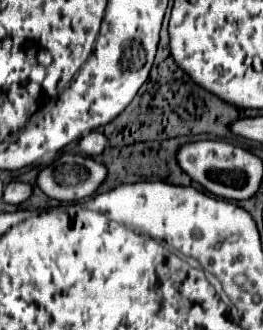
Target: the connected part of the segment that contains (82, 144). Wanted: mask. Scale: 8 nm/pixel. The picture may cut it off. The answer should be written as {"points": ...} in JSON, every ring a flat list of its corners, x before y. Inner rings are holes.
{"points":[[89,132,87,136,83,136,83,138,77,142,77,150,81,150,81,152,87,154,87,156,97,156,97,154,103,152,105,144,107,144,107,138,105,138,103,134,99,134,99,132]]}

